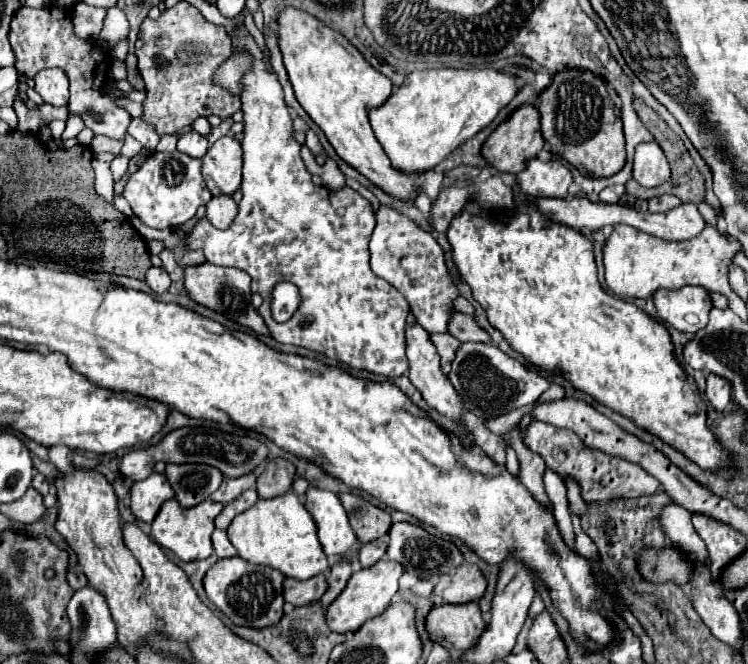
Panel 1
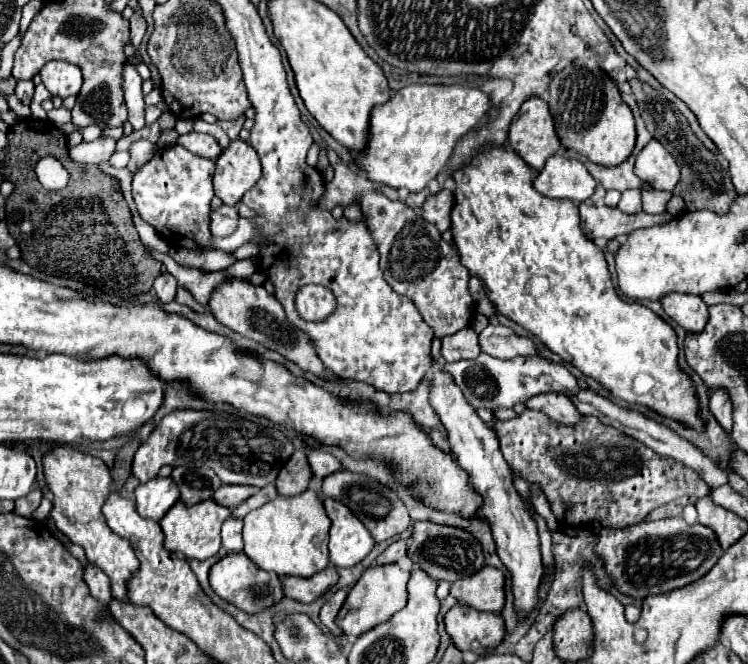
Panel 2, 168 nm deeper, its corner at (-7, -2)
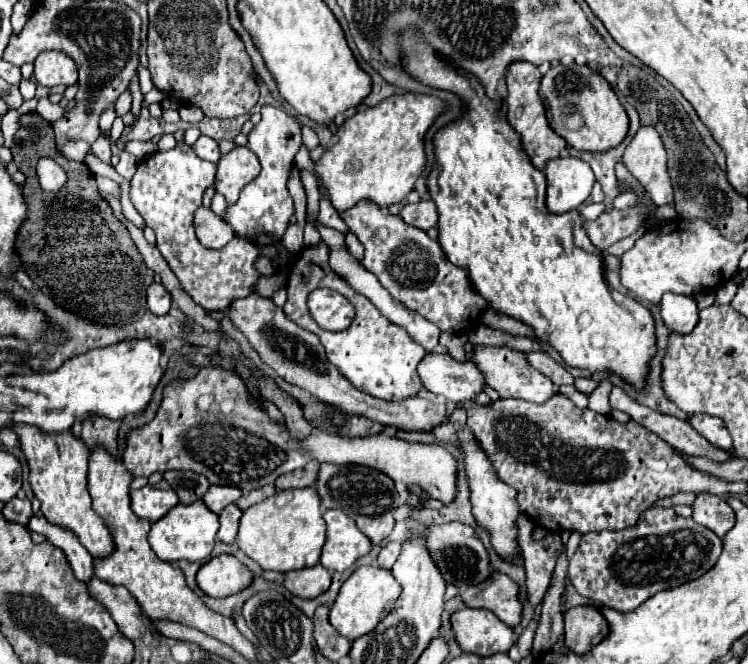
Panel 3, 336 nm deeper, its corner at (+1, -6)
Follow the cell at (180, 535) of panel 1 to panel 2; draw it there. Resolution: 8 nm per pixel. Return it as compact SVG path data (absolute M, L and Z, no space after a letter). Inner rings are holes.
M206 499L202 503L196 503L192 507L184 505L182 501L174 503L174 507L160 519L160 527L164 531L164 547L172 551L174 555L186 557L186 559L208 559L218 553L220 549L220 527L224 519L228 519L232 511L226 507L220 507L214 499Z

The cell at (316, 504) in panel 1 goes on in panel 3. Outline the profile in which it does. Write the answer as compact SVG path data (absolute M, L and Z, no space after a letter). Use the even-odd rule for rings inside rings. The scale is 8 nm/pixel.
M338 509L324 513L326 521L326 543L322 547L320 563L328 571L346 571L356 559L370 553L370 539L356 527L356 523Z

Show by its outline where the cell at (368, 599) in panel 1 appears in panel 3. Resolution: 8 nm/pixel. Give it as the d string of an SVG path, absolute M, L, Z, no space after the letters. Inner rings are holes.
M376 565L358 567L344 581L340 595L336 597L336 601L330 609L330 623L340 635L354 641L354 639L370 633L394 609L394 601L398 599L400 591L402 591L400 583L394 579L394 575L388 569L382 569Z

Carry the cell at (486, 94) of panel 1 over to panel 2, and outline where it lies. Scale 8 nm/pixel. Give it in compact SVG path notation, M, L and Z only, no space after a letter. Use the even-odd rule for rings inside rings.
M466 83L458 85L408 85L400 91L396 91L384 105L376 105L370 113L370 131L368 131L368 143L360 151L358 159L354 159L352 169L356 173L362 173L366 179L390 185L392 189L408 189L410 193L422 191L428 181L436 177L436 173L448 163L456 141L468 133L472 127L480 123L480 119L490 109L490 97L474 87L468 87Z

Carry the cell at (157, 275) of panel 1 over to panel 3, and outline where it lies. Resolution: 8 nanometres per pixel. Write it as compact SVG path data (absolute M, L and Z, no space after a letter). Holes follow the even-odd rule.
M154 283L152 287L148 287L148 307L154 315L164 315L170 309L170 293L166 291L166 287L162 283Z

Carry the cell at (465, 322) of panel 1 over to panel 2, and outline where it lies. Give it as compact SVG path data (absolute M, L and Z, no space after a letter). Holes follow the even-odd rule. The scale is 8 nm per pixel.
M490 323L480 333L480 347L484 353L498 359L514 359L514 357L536 357L538 349L528 337L516 335L510 327L500 323Z

